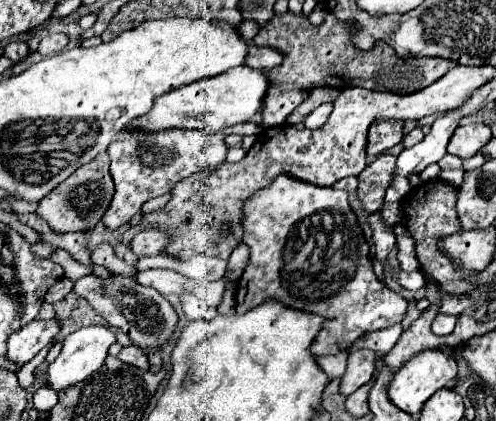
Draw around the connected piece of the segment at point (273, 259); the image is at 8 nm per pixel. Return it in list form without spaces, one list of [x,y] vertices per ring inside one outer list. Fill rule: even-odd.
[[[282,174],[244,206],[244,244],[250,248],[250,264],[236,290],[236,312],[244,314],[264,300],[278,300],[288,308],[324,316],[326,322],[310,346],[314,356],[348,350],[356,338],[394,326],[406,316],[406,300],[380,282],[372,268],[370,246],[348,204],[346,190],[312,186],[308,182],[296,182],[296,178],[284,178]]]

